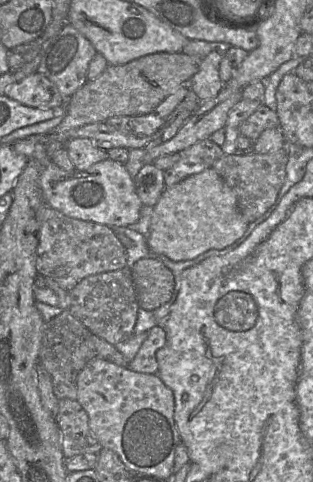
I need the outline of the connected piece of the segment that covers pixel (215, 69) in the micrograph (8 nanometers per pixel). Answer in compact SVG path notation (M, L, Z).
M210 52L203 57L199 70L189 81L191 89L200 101L215 98L223 87L219 76L219 64L223 55L218 52Z

